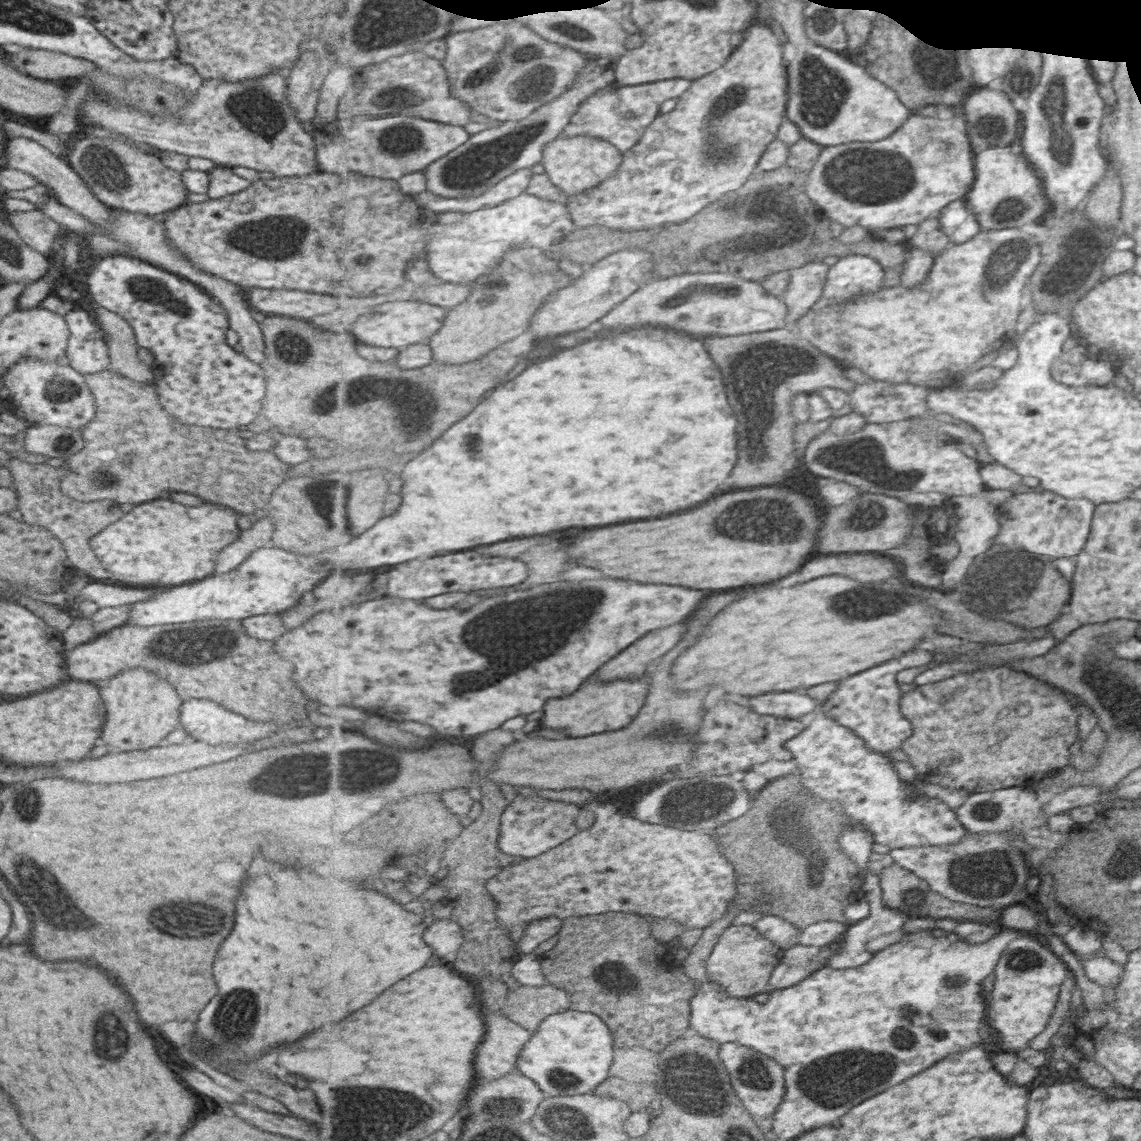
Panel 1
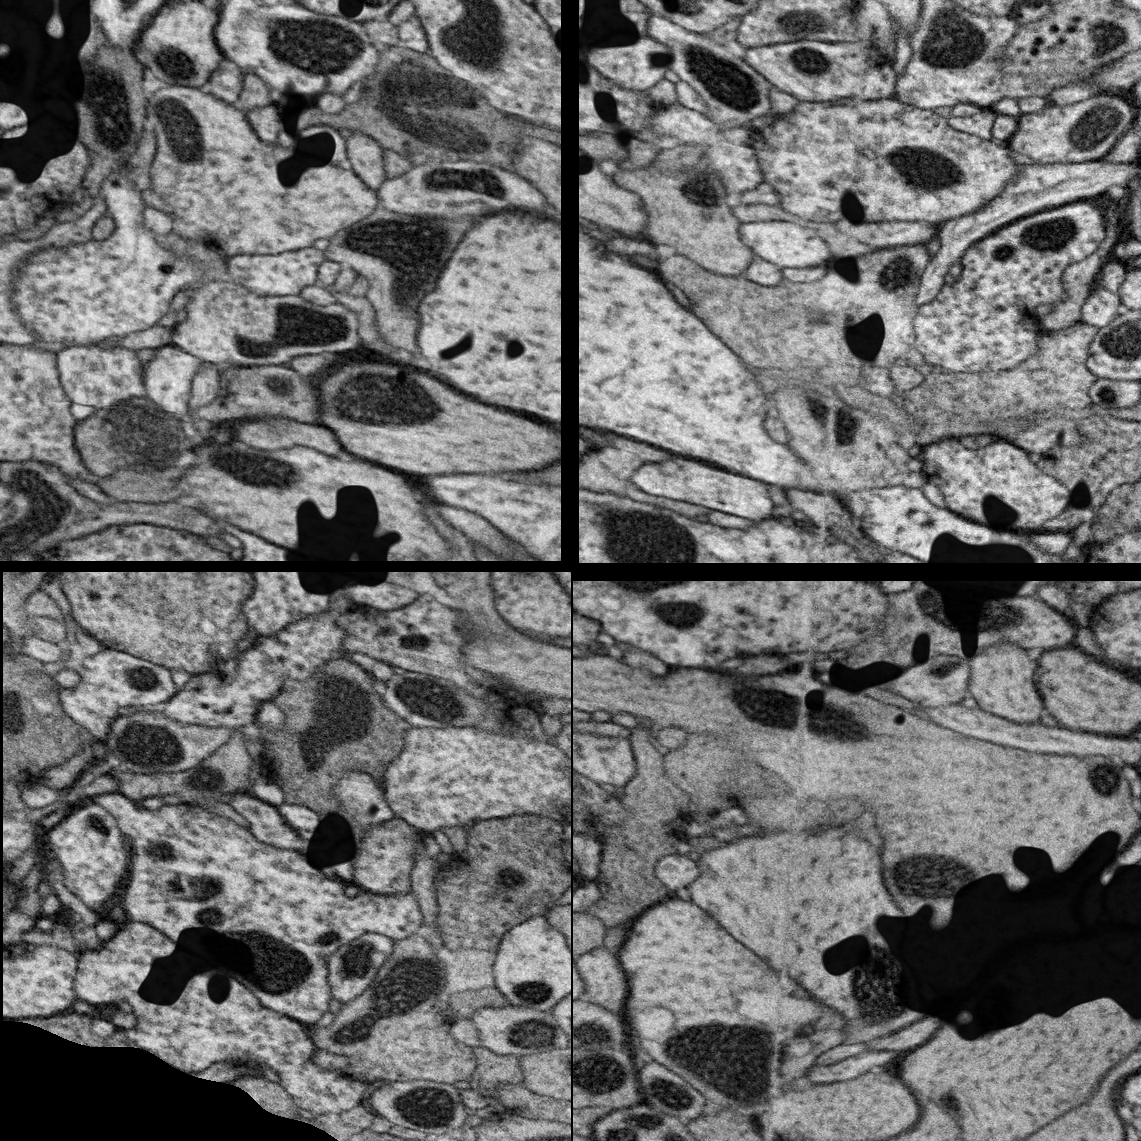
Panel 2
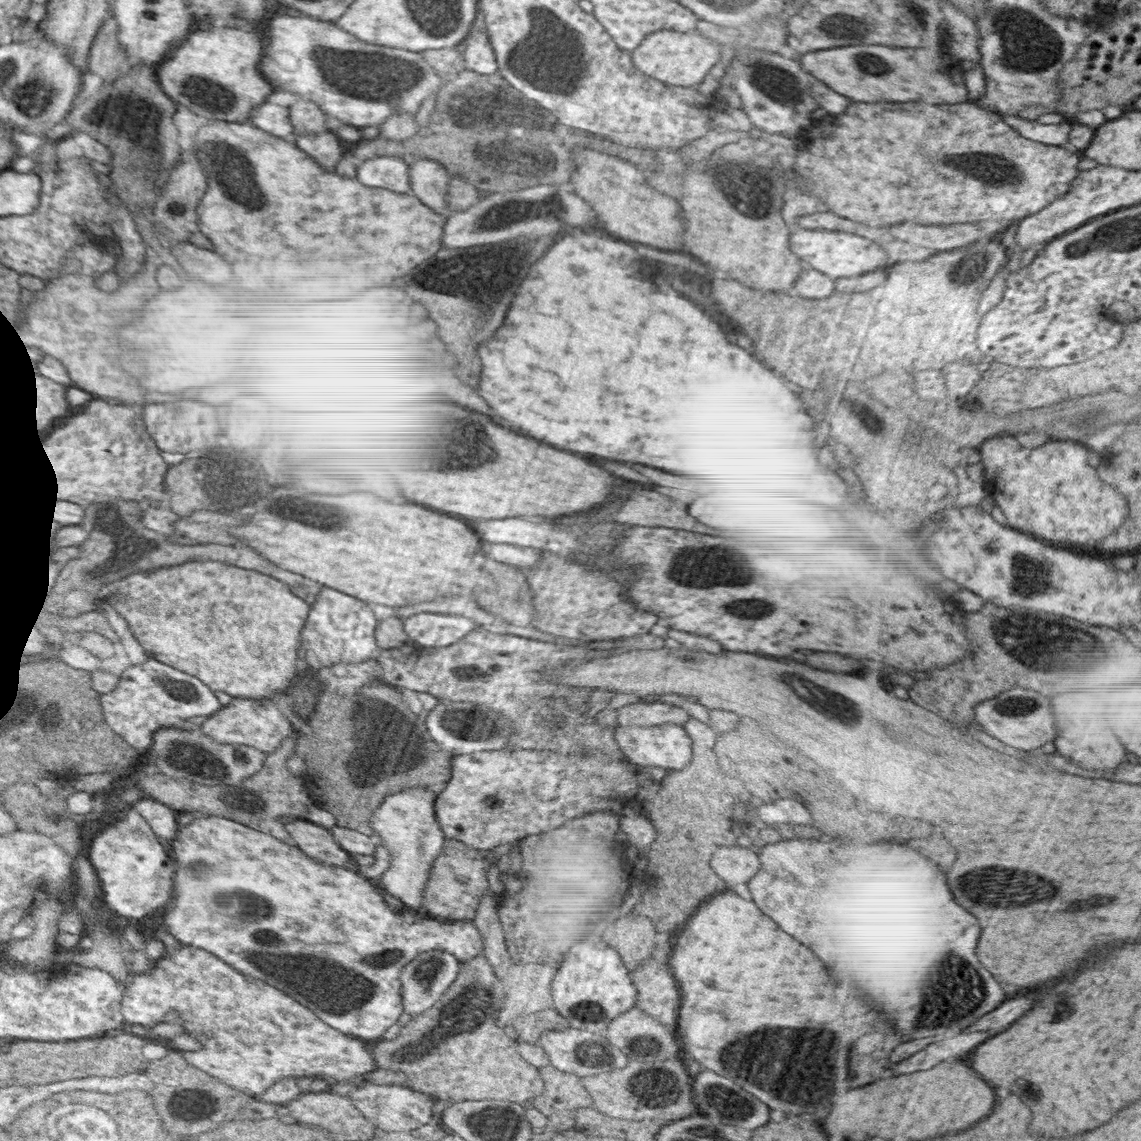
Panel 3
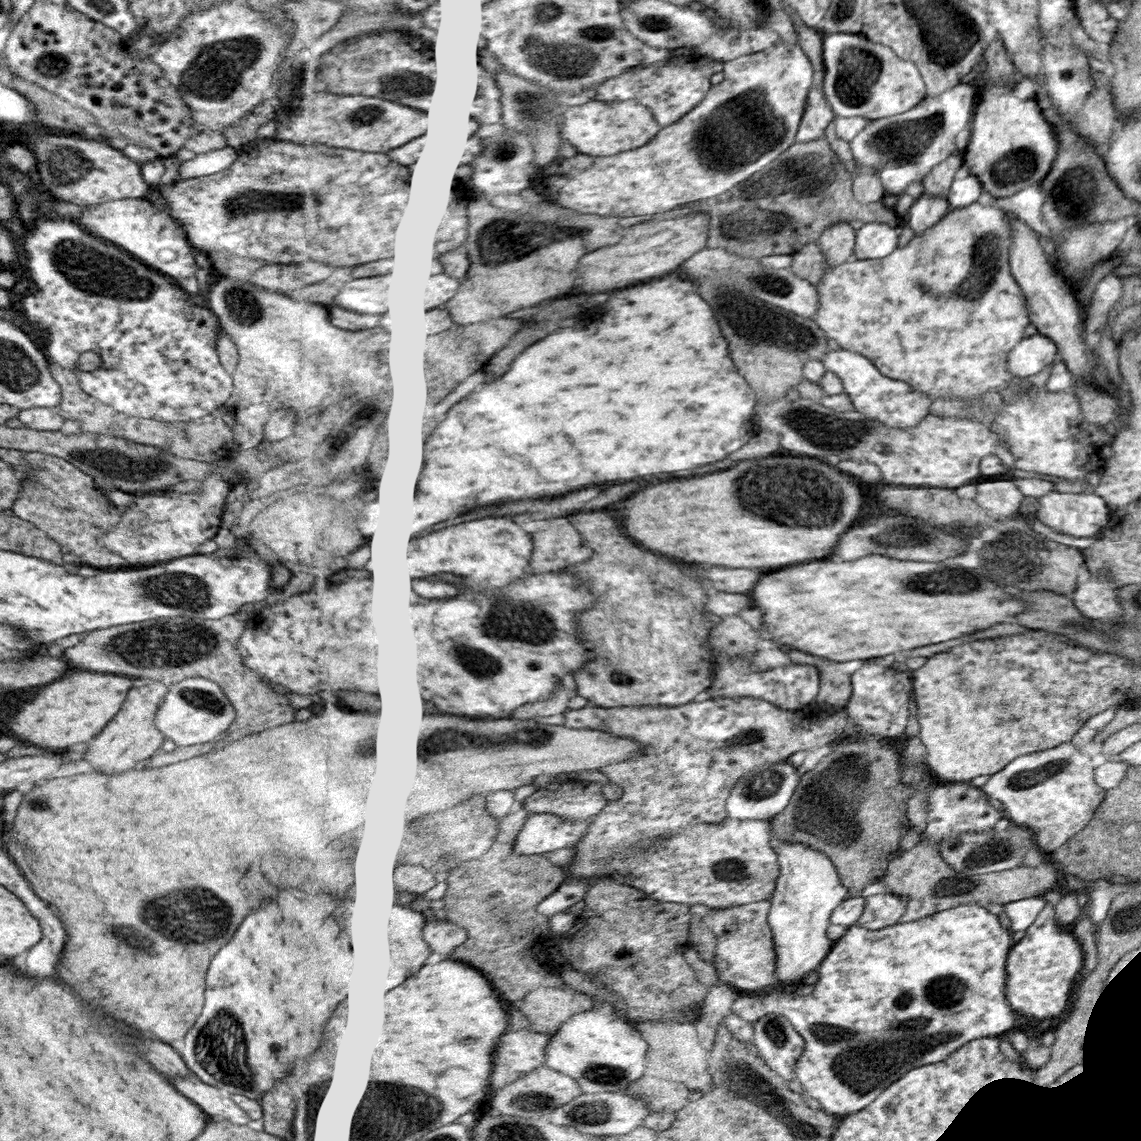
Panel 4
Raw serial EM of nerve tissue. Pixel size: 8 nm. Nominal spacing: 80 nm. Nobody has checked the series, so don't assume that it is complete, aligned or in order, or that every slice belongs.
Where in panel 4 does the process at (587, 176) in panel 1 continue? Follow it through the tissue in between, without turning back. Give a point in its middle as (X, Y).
(603, 130)

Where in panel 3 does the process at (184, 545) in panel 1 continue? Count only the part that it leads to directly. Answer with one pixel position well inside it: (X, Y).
(1057, 492)

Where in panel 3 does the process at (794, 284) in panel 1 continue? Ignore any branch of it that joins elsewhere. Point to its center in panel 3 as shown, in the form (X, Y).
(427, 179)

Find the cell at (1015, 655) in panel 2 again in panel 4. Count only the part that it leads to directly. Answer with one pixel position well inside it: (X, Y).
(132, 737)

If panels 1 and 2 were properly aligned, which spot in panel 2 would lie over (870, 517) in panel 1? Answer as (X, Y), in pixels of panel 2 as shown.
(284, 388)

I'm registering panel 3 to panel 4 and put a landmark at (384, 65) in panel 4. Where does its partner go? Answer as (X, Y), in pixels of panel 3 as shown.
(858, 12)

